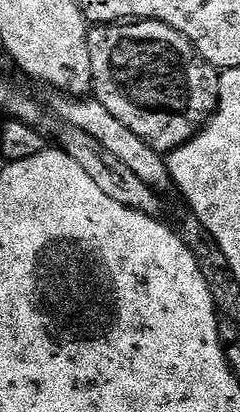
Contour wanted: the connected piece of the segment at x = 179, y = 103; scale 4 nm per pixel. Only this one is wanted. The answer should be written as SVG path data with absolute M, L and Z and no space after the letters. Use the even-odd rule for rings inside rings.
M131 20L126 24L95 24L87 31L89 68L94 101L100 102L133 136L141 136L149 148L164 156L181 148L199 135L219 107L220 71L210 66L181 32L150 20Z

